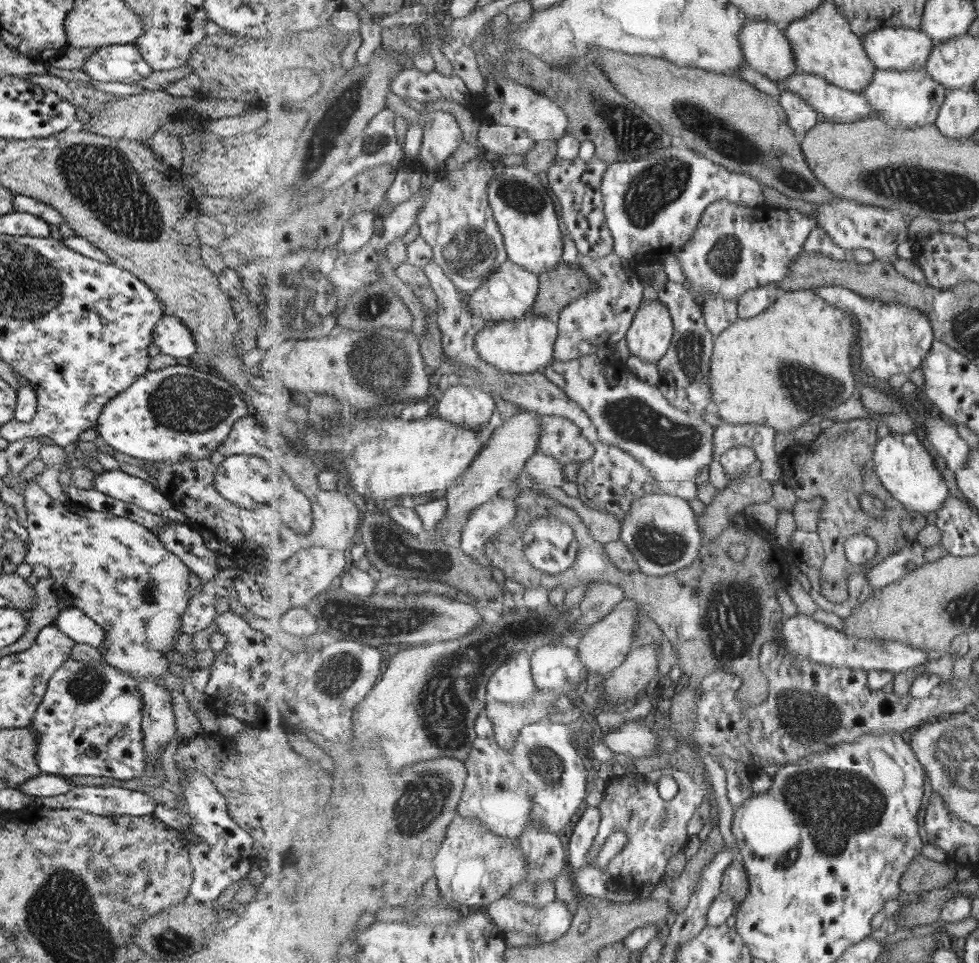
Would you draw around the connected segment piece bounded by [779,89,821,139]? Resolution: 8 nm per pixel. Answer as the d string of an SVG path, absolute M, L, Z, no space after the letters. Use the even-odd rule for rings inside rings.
M783 90L779 101L788 113L788 123L801 139L817 123L821 122L821 114L808 101L796 92Z

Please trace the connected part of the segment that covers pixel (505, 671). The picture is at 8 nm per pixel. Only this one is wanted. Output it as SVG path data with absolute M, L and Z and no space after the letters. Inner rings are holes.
M520 650L505 664L501 664L491 677L489 694L499 702L527 702L538 690L533 676L532 655L526 650Z

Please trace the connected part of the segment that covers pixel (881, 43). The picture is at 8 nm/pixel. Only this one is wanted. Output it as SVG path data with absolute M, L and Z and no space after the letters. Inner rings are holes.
M882 28L863 36L865 53L881 70L923 71L929 64L935 42L924 29Z

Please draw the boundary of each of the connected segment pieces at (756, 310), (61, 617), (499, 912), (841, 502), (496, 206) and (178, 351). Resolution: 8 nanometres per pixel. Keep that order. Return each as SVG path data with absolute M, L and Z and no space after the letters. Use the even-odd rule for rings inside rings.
M773 284L754 288L744 292L744 295L735 302L734 316L740 319L752 319L765 312L779 298L779 289Z
M75 607L60 609L53 624L60 633L70 638L74 643L89 645L97 650L104 648L104 632L82 610Z
M504 897L487 905L483 911L504 932L516 930L526 937L535 937L542 944L553 943L565 936L572 927L574 918L567 902L556 899L543 906L543 908L537 908L537 906Z
M852 427L829 428L822 431L819 438L814 442L812 441L799 448L795 448L793 445L781 456L782 460L779 459L782 472L780 480L792 489L795 498L815 501L820 505L817 534L819 534L819 538L824 544L825 562L821 566L821 576L819 578L821 578L821 594L831 603L841 604L845 602L850 592L849 579L854 580L860 578L860 576L864 577L870 568L881 564L887 557L901 552L901 549L913 547L919 532L927 526L927 513L920 513L907 508L889 492L889 489L885 488L885 484L880 481L879 476L876 474L874 452L879 440L881 440L881 436L878 430ZM865 495L875 495L883 500L886 506L883 514L870 515L868 512L865 512L862 499ZM863 532L868 533L871 537L875 537L880 544L880 549L877 556L869 562L853 564L853 561L849 560L845 544L848 544L853 536L859 536Z
M507 160L503 166L502 174L490 181L488 200L504 233L509 260L529 269L529 272L539 274L557 268L563 260L563 234L551 189L545 185L544 175L532 172L524 165L512 165Z
M163 315L153 326L150 335L151 342L161 354L168 354L181 362L195 352L196 344L189 329L174 316Z

